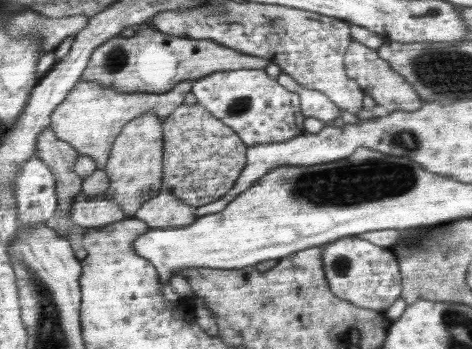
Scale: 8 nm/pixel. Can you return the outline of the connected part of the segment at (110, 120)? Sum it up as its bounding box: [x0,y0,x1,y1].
[50,79,192,169]

